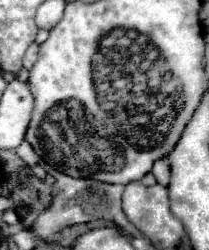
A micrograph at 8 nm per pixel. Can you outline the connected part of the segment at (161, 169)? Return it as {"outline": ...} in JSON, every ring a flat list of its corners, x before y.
{"outline":[[158,159,158,161,154,163,152,175,156,177,156,181,158,181,160,185,168,185,168,181,170,181,170,167,168,167,168,161,166,161,166,159]]}

